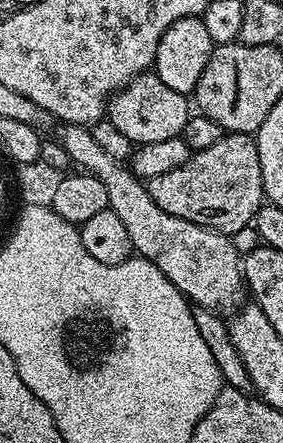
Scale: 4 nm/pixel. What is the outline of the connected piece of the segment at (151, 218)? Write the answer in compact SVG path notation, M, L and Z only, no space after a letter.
M65 124L60 129L55 134L56 141L61 143L74 167L84 167L103 182L107 188L108 209L113 210L127 228L134 251L155 264L193 306L202 306L222 316L240 310L246 301L247 290L243 285L243 258L233 246L232 237L191 224L191 220L179 220L179 216L171 216L171 212L163 212L163 208L151 200L148 185L134 175L126 163L113 159L95 141L90 127Z

